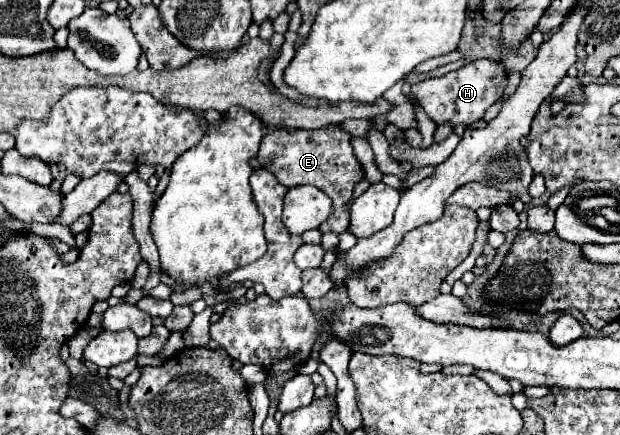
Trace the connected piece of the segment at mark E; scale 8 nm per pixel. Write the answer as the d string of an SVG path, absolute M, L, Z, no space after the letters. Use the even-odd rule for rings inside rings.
M328 125L322 129L306 131L306 129L294 129L292 133L286 127L274 127L268 129L260 143L258 151L258 163L274 173L274 177L286 185L286 187L296 187L296 185L314 185L322 189L330 199L332 199L332 209L334 215L330 215L318 229L320 233L344 233L350 225L350 199L354 187L364 179L362 165L358 163L352 143L352 135L342 129L342 125Z

